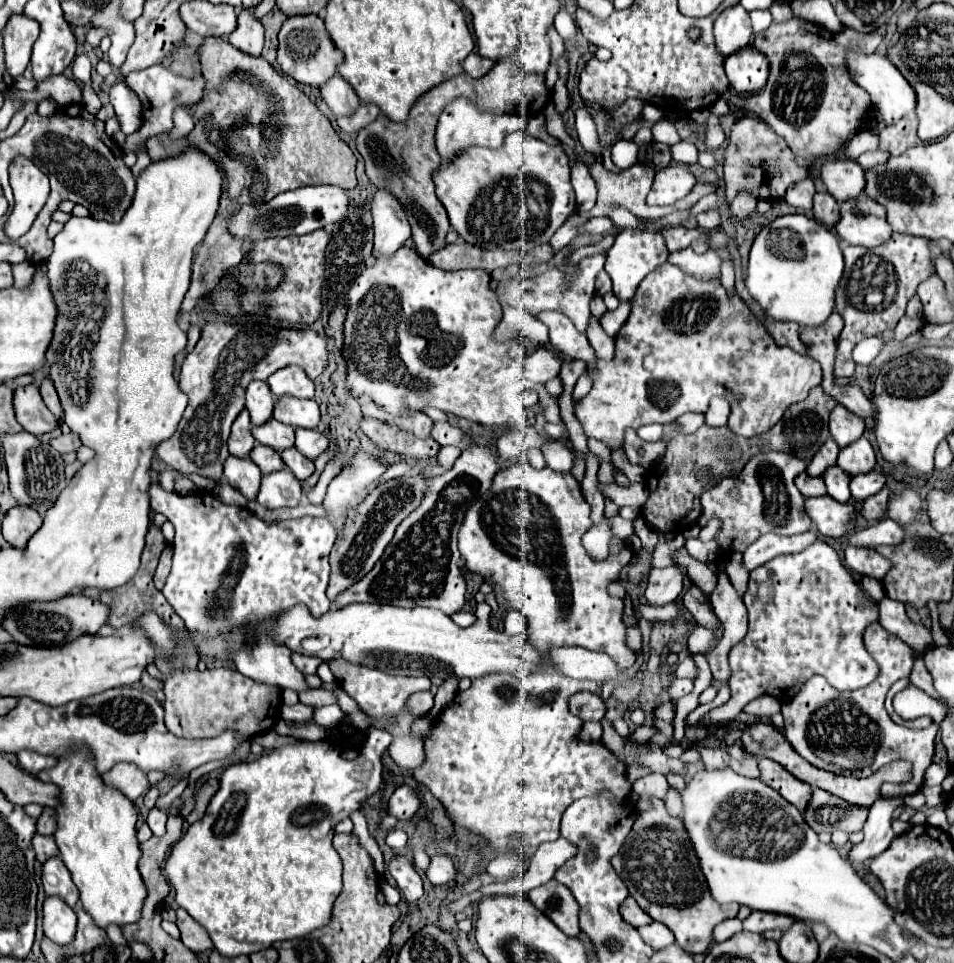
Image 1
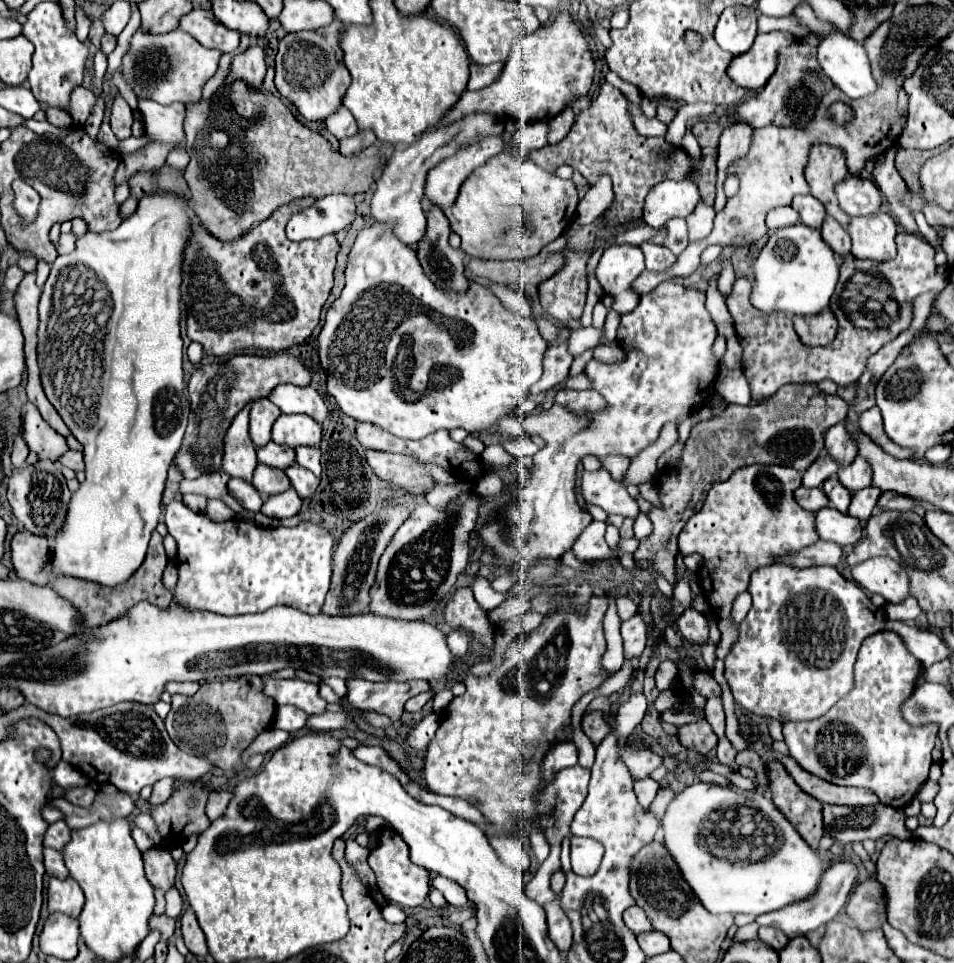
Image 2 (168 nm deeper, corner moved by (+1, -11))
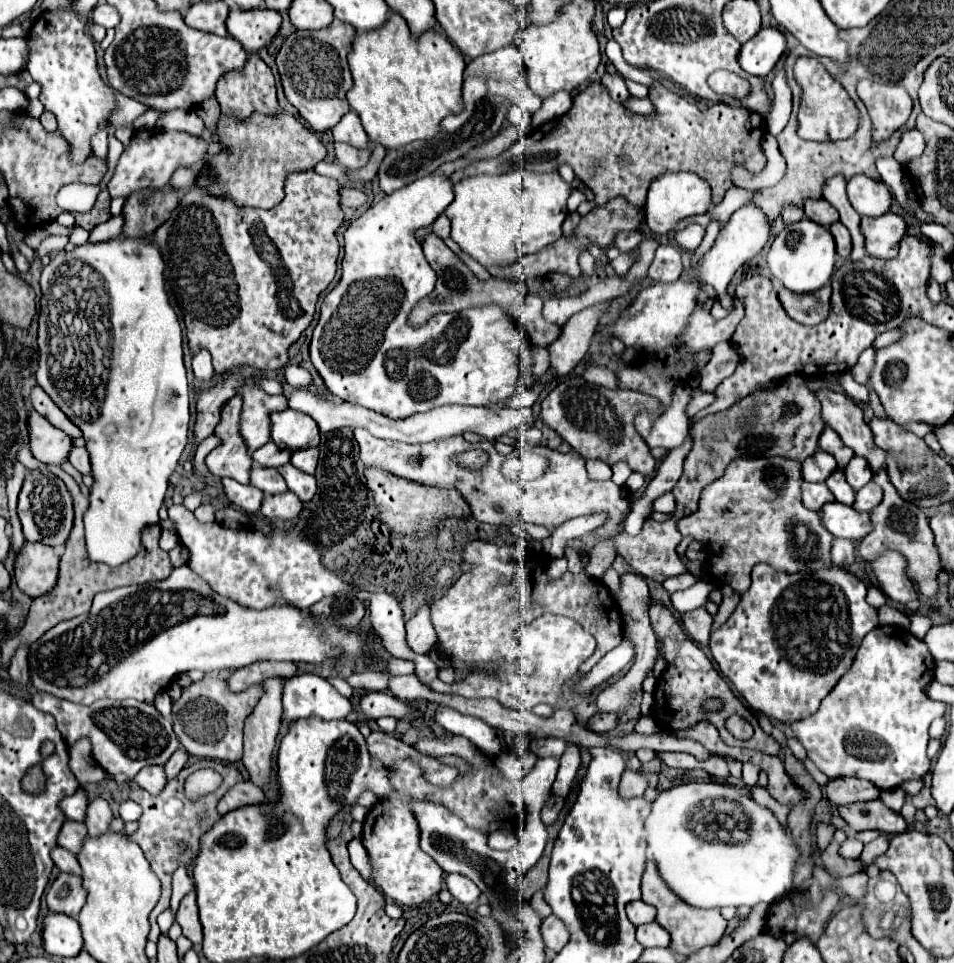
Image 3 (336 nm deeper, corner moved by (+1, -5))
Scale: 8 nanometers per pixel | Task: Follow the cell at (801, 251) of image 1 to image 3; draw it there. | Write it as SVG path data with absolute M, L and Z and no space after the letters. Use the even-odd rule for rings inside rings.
M800 220L790 226L786 226L772 242L768 252L768 266L772 270L772 276L778 278L788 290L794 292L814 292L828 284L836 264L836 244L828 228L812 222L812 220Z

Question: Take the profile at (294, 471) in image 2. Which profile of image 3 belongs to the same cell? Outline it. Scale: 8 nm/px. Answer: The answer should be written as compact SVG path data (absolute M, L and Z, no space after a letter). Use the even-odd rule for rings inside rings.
M284 464L278 468L278 472L282 474L282 478L286 480L286 486L296 492L296 496L302 502L308 502L314 494L316 494L316 480L310 474L300 472L298 468L294 468L292 464Z

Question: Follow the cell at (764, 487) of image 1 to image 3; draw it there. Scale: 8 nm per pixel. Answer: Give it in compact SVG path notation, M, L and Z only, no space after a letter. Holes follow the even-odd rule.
M780 456L752 458L752 460L736 458L730 462L730 466L726 468L726 474L722 478L718 478L716 482L708 484L702 490L698 510L694 514L678 520L678 532L682 536L692 534L700 542L704 542L710 550L708 552L710 572L716 578L720 578L722 582L730 584L740 594L744 594L748 590L750 572L760 562L764 562L776 570L784 570L784 572L818 570L820 566L830 566L830 546L832 546L834 536L828 534L828 530L824 530L818 512L812 512L802 506L800 484L802 484L802 468L800 468L800 462L796 462L796 460L780 458ZM796 526L804 526L806 534L812 534L812 536L798 538L798 534L794 532Z

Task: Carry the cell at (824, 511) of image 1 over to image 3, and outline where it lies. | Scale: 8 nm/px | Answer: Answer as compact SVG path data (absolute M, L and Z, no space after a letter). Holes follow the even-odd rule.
M830 502L822 508L822 524L836 538L862 540L872 532L870 514L856 512L852 506L844 506L840 502Z

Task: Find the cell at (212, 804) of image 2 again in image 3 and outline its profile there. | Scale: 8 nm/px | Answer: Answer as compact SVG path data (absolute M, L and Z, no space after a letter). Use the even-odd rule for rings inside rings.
M250 780L248 782L240 782L234 788L230 788L224 798L218 802L218 812L228 814L240 806L250 806L250 804L264 804L266 796L264 792L254 786Z

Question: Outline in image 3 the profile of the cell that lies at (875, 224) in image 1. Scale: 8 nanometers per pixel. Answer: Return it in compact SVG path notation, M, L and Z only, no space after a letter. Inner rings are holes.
M888 212L878 218L862 218L862 232L866 236L866 250L870 256L890 260L898 254L900 242L906 236L908 224L902 214Z

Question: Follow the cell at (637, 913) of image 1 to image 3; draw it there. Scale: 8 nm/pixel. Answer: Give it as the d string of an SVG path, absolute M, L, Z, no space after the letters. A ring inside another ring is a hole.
M642 900L630 902L630 904L626 906L626 914L628 914L628 918L634 922L634 926L654 922L654 918L656 918L656 910L654 910L652 906L648 906L646 902L642 902Z

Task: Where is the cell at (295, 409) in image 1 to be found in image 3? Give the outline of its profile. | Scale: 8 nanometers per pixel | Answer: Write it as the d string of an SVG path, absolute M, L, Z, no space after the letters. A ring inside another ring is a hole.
M288 408L272 414L272 440L288 450L312 448L320 442L320 430L308 414Z

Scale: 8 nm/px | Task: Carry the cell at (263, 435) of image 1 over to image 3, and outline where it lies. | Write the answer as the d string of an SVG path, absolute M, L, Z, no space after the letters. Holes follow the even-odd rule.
M268 442L252 454L252 460L266 468L280 468L290 460L290 456L292 456L290 450L280 450L274 442Z

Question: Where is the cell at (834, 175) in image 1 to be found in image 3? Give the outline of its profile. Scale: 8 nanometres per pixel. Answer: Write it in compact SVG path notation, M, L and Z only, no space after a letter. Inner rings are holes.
M854 176L848 182L848 198L862 216L880 216L892 206L890 188L882 180L872 180L868 176Z

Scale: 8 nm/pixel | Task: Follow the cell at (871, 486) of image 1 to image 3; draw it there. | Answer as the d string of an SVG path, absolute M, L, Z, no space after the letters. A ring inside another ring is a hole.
M868 482L862 490L856 492L856 502L854 508L858 512L870 512L882 502L882 488L876 482Z

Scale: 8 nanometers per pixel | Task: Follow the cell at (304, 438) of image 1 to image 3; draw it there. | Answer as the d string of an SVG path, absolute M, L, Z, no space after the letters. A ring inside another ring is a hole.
M306 448L306 450L294 450L290 464L306 474L314 474L318 464L318 448Z

